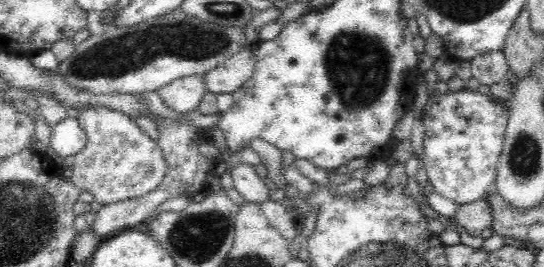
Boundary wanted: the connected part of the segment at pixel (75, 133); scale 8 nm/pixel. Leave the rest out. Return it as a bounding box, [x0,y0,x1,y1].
[49,116,87,161]

